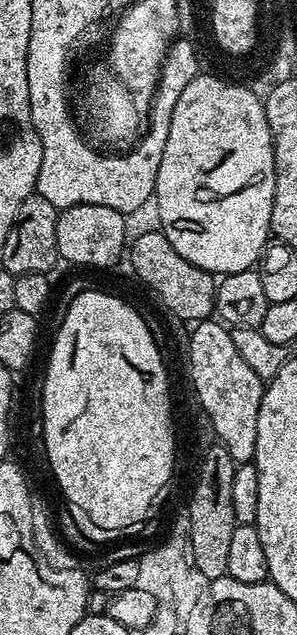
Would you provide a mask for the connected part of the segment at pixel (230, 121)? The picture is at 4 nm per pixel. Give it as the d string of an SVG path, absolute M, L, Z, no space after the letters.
M197 74L174 104L170 136L166 136L162 164L158 164L154 207L160 217L159 229L174 244L174 252L213 276L253 269L270 242L275 183L274 144L261 95L255 89L230 84L223 77Z

